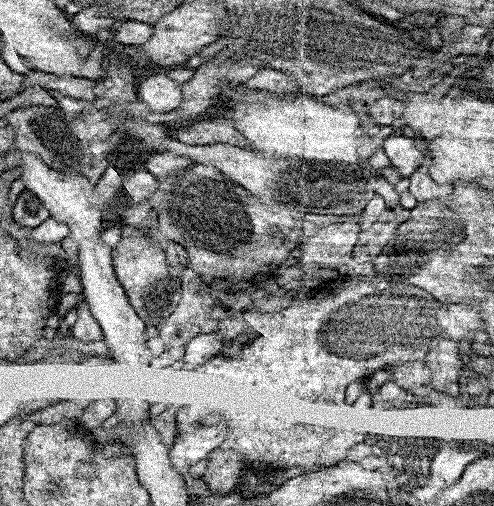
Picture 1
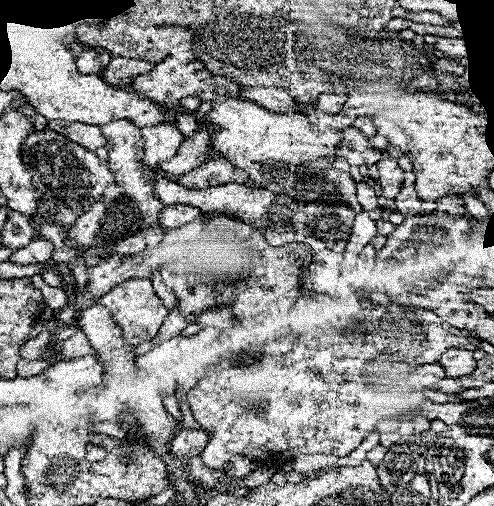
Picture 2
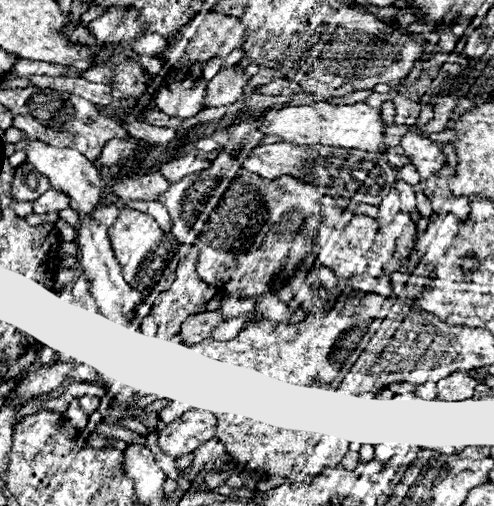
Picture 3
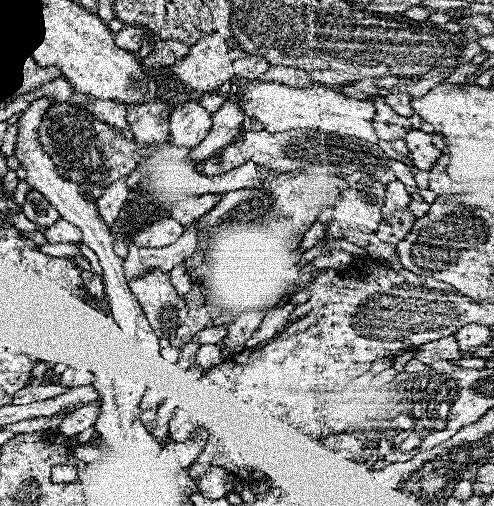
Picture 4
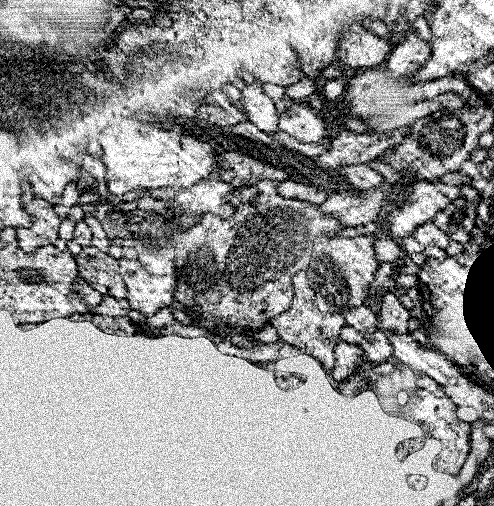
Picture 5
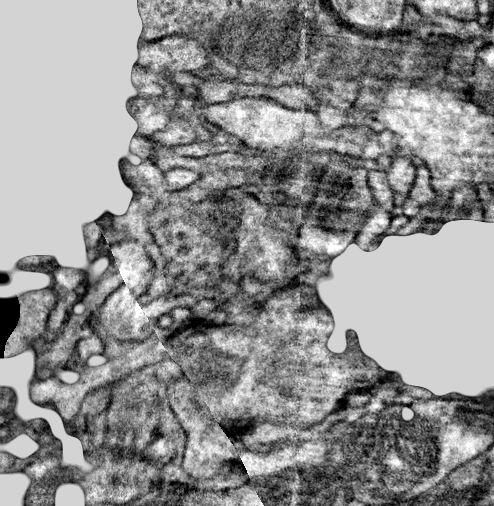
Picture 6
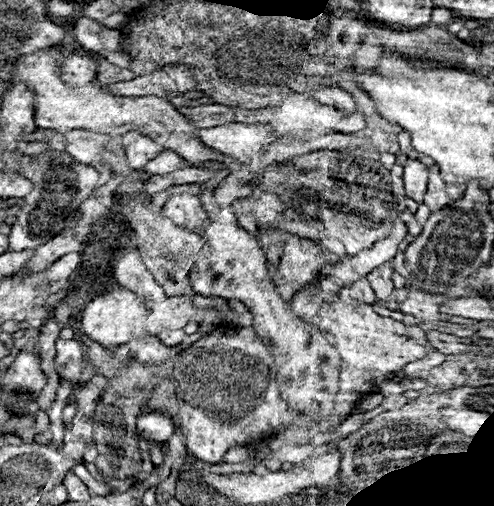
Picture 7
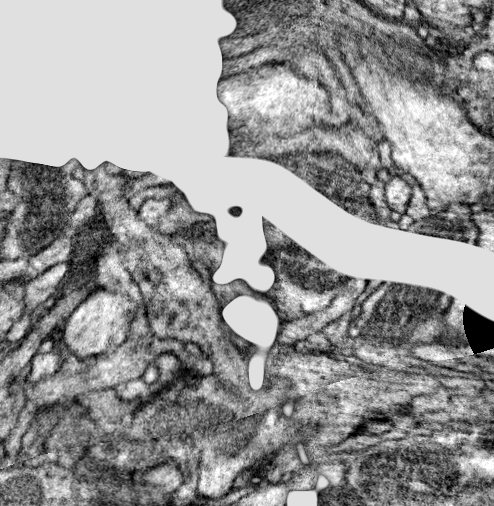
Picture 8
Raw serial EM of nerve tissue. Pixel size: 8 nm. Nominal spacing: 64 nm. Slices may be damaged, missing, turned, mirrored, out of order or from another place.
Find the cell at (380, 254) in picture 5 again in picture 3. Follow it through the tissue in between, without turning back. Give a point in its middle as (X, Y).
(106, 216)

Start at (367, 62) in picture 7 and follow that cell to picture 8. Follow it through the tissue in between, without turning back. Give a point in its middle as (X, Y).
(349, 48)

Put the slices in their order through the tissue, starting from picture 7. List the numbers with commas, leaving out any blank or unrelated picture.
7, 8, 6, 2, 4, 1, 3, 5

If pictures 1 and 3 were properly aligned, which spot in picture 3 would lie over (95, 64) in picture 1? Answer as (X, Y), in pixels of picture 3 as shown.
(109, 71)

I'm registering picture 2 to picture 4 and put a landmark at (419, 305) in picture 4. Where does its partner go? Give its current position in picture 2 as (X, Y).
(401, 333)

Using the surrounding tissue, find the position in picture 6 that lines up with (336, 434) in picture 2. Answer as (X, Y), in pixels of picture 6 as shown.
(298, 407)

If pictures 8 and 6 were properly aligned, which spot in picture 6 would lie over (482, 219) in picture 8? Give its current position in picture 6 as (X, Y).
(489, 199)

